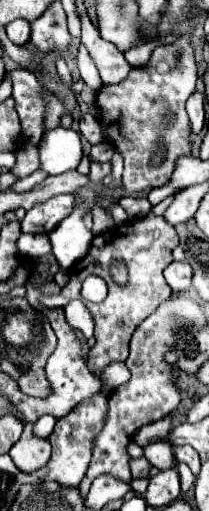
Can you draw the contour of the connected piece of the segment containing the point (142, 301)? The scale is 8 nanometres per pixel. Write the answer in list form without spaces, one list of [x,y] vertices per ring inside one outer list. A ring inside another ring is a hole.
[[[148,214],[144,220],[134,220],[124,228],[112,228],[100,236],[94,236],[94,242],[80,262],[70,268],[70,280],[62,288],[62,294],[58,296],[44,296],[42,304],[48,308],[64,308],[68,300],[80,298],[80,288],[86,276],[96,274],[102,276],[108,284],[108,296],[102,304],[84,302],[96,322],[96,346],[90,350],[90,372],[98,372],[106,364],[114,360],[126,360],[128,358],[128,342],[132,338],[132,332],[138,328],[138,324],[148,318],[164,300],[170,298],[172,290],[168,282],[164,280],[164,268],[172,262],[172,248],[178,246],[178,234],[176,230],[162,218]],[[114,260],[122,260],[128,266],[130,280],[126,286],[120,286],[112,282],[110,266]]]

